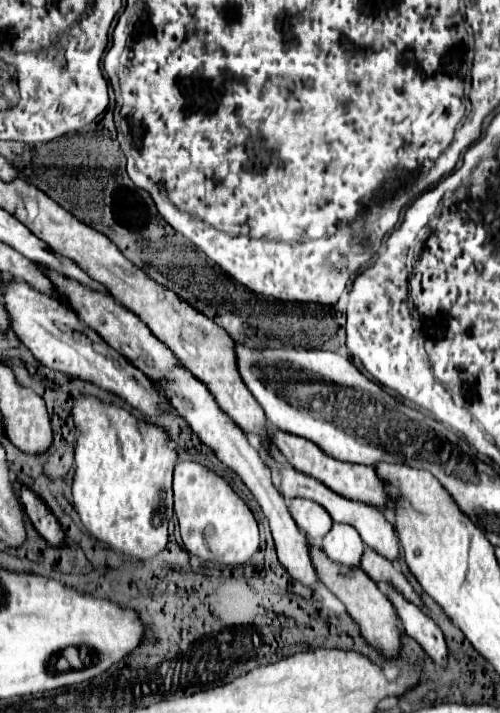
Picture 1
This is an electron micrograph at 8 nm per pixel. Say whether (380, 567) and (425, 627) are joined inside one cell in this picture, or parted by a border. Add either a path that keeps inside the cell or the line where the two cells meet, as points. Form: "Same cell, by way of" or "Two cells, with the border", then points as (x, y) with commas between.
Two cells, with the border (381, 584), (391, 583), (405, 598), (414, 602), (417, 606), (425, 608)

